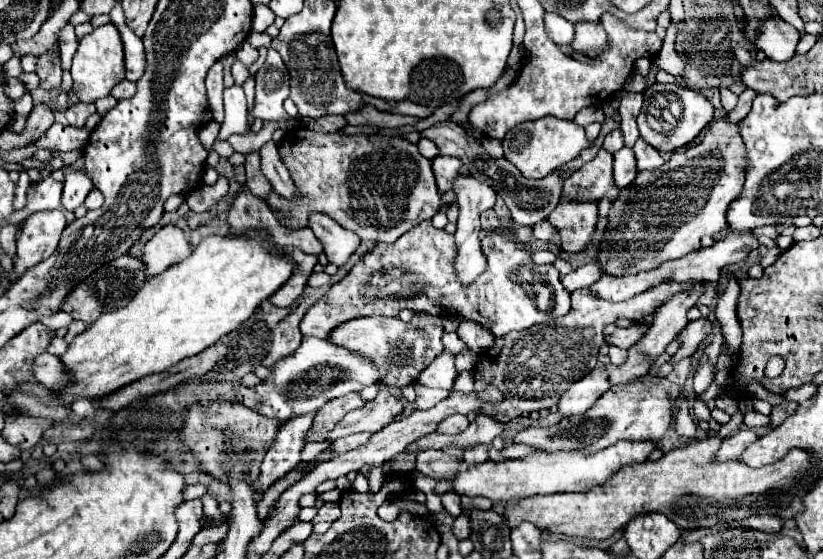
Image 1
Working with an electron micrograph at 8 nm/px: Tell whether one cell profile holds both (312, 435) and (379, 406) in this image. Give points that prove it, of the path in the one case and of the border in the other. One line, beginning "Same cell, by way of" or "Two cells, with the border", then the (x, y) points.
Two cells, with the border (327, 440), (329, 432), (333, 431), (334, 427), (350, 411), (361, 409), (367, 402)

